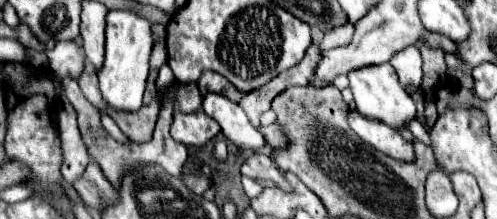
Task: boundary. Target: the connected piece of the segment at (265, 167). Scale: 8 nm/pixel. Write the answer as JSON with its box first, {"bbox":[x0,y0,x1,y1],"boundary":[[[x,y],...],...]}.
{"bbox":[240,154,292,192],"boundary":[[[252,154],[240,168],[240,172],[244,176],[250,176],[254,180],[272,180],[276,186],[280,186],[282,190],[290,192],[292,186],[286,182],[284,174],[276,168],[276,164],[272,162],[270,156],[266,154]]]}

